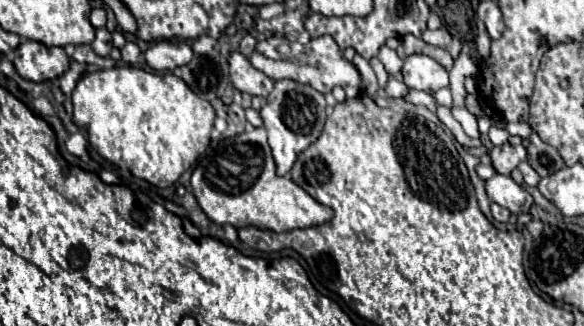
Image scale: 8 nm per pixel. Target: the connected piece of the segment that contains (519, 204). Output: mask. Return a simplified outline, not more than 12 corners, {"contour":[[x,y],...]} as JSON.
{"contour":[[510,175],[484,181],[488,197],[516,215],[532,209],[530,193]]}

